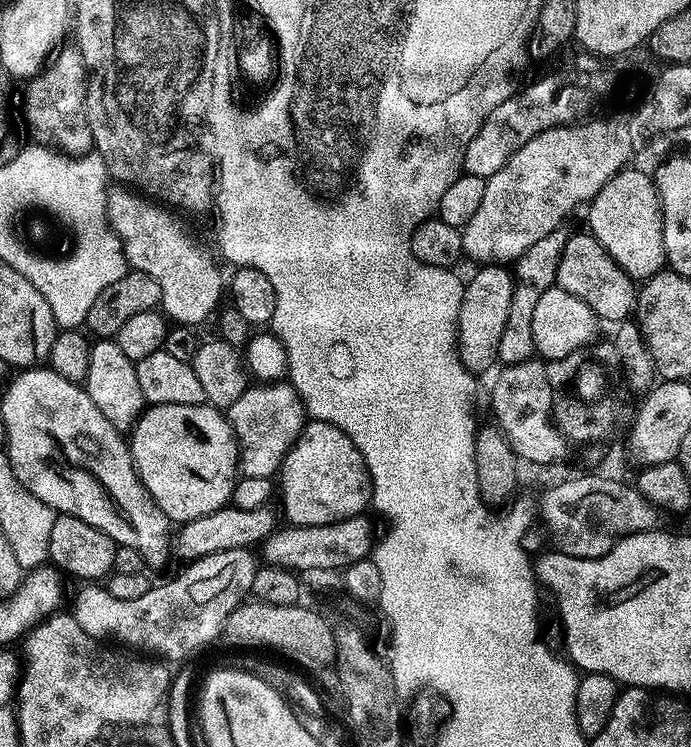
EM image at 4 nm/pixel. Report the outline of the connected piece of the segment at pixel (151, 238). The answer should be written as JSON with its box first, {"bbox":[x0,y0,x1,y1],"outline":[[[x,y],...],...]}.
{"bbox":[108,186,226,326],"outline":[[[124,186],[109,191],[108,221],[124,244],[129,265],[158,282],[162,290],[162,312],[169,321],[180,326],[197,326],[221,307],[220,295],[226,292],[226,276],[220,273],[214,252],[212,257],[211,250],[175,215],[179,216],[171,207],[139,191]]]}

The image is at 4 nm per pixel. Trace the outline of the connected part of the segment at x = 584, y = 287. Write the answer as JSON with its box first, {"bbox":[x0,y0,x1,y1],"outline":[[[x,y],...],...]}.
{"bbox":[555,231,638,322],"outline":[[[587,231],[569,235],[566,246],[562,250],[562,258],[558,262],[558,274],[555,287],[566,290],[566,294],[574,294],[601,321],[619,322],[633,315],[638,304],[638,284],[631,276],[610,258],[610,254]]]}

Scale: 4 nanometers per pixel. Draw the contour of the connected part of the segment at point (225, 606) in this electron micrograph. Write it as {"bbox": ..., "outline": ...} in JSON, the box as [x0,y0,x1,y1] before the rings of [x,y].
{"bbox":[72,548,260,662],"outline":[[[235,548],[234,550],[216,551],[214,554],[193,560],[184,566],[185,569],[180,574],[162,584],[155,583],[146,594],[134,598],[133,601],[114,598],[108,592],[107,587],[100,584],[83,585],[81,587],[83,589],[74,600],[72,615],[78,622],[78,626],[81,626],[86,634],[96,640],[106,642],[112,638],[168,662],[182,660],[212,640],[218,640],[223,633],[226,618],[247,599],[254,584],[254,574],[260,567],[253,554],[251,549]]]}

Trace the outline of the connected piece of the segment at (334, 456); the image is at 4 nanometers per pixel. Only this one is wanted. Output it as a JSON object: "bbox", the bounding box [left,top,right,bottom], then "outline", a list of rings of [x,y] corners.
{"bbox":[278,420,372,528],"outline":[[[312,420],[305,423],[299,438],[284,456],[284,463],[280,465],[278,473],[278,496],[284,499],[284,516],[289,525],[297,528],[322,526],[361,515],[372,499],[372,480],[368,477],[368,467],[362,454],[348,435],[330,422]]]}

